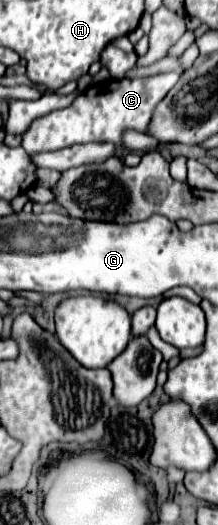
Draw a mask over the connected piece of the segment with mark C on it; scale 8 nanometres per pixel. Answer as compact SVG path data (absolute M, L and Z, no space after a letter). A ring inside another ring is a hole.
M159 73L143 79L111 79L105 83L95 83L87 91L83 91L73 105L65 109L51 111L49 115L43 115L41 119L33 121L33 127L23 133L21 147L27 153L37 151L57 151L63 147L69 147L73 143L89 143L89 141L109 141L117 145L117 155L123 153L123 141L121 133L123 129L135 129L145 131L151 113L155 105L167 95L167 91L177 83L177 73Z

